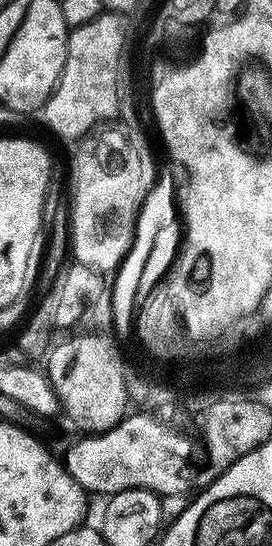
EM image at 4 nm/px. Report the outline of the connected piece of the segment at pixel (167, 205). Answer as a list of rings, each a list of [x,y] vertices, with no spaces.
[[[165,167],[160,171],[159,179],[157,175],[156,181],[152,184],[152,188],[147,192],[146,201],[144,201],[143,207],[139,211],[138,221],[135,226],[134,241],[131,243],[131,248],[126,257],[116,268],[113,277],[115,278],[115,283],[110,290],[112,315],[115,319],[121,318],[122,315],[124,321],[129,323],[123,325],[116,324],[114,326],[113,333],[116,333],[121,339],[125,339],[128,335],[129,337],[131,335],[133,329],[132,323],[135,319],[135,292],[137,287],[139,287],[139,280],[143,274],[145,263],[147,263],[147,257],[149,257],[149,253],[151,253],[155,237],[157,237],[159,229],[163,229],[175,223],[176,219],[177,201],[173,199],[173,173],[169,168]]]

